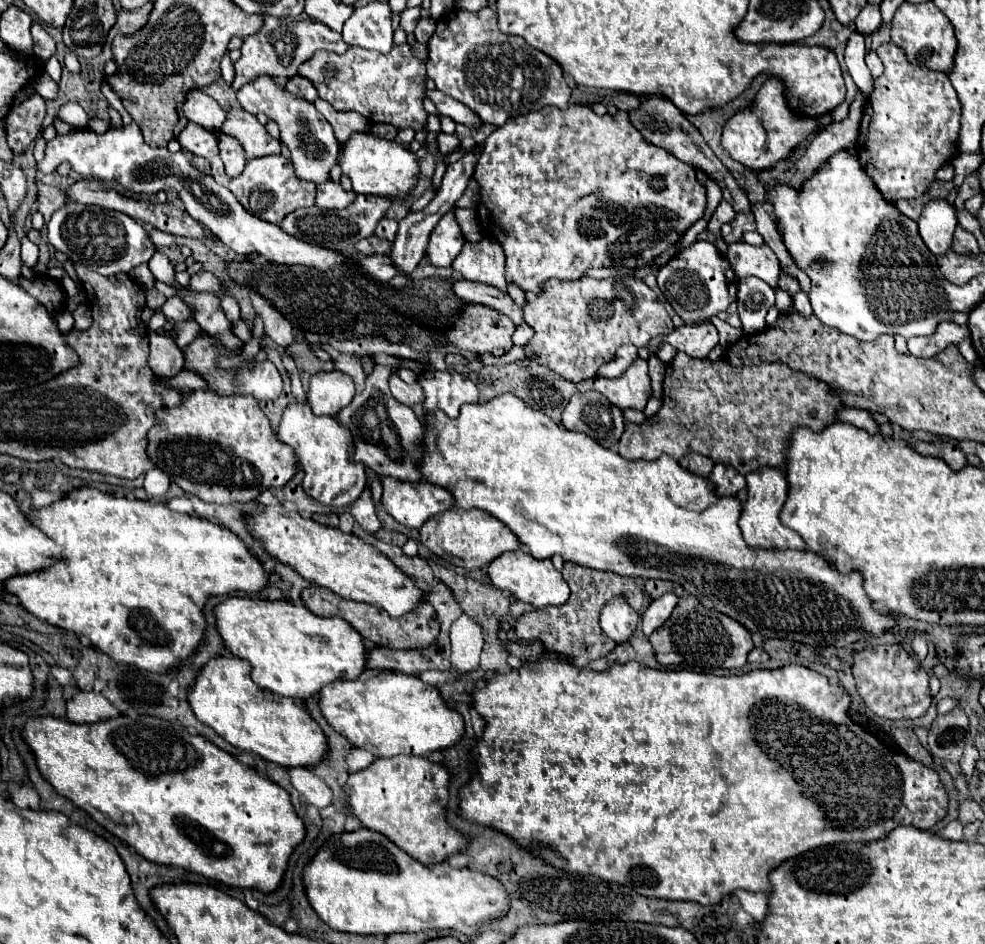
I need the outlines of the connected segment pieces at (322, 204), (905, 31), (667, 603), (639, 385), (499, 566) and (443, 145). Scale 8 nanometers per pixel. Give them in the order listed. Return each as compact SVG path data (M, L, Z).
M332 180L318 186L318 192L316 192L316 206L326 210L346 208L352 200L354 200L354 192L346 192L340 184L334 184Z
M904 2L892 18L890 36L892 36L892 42L908 54L908 60L914 66L926 66L926 68L932 68L932 70L938 70L944 74L950 72L952 58L956 52L954 28L952 28L950 20L934 6L934 2L926 2L926 4Z
M664 594L664 596L652 600L652 604L642 614L642 632L646 636L650 636L658 626L662 626L662 622L666 622L666 618L670 618L676 602L678 602L676 594Z
M636 358L634 364L626 372L622 372L622 376L596 378L594 390L610 398L610 402L614 402L614 406L618 406L620 410L634 408L642 412L646 408L646 402L652 398L648 362Z
M518 548L516 552L506 552L506 554L498 556L494 562L488 564L486 574L498 590L514 596L516 600L528 602L534 608L544 608L550 604L560 606L570 596L568 584L564 582L562 574L552 566L552 562L550 560L536 560L528 552L524 552L522 548Z
M438 132L436 140L438 140L438 146L440 146L440 152L442 152L442 154L450 154L450 152L454 152L454 150L460 148L460 140L458 140L454 134Z

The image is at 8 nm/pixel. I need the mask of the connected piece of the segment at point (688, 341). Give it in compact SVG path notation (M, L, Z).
M700 322L700 324L684 324L676 328L672 334L664 338L654 338L648 348L638 350L640 358L648 358L648 352L656 352L660 342L672 344L676 350L686 352L694 358L706 358L712 348L718 346L718 330L712 322Z

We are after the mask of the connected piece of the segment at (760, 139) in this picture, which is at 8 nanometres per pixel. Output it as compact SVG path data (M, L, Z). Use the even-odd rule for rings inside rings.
M768 76L756 98L748 108L738 110L722 126L722 146L724 150L746 168L768 168L778 160L784 160L796 144L800 144L814 128L816 120L804 120L790 112L786 104L785 88L778 76Z

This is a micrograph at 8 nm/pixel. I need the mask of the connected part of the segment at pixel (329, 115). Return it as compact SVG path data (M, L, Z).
M316 98L314 106L332 124L332 128L336 132L336 138L340 142L344 142L344 138L350 132L356 132L356 130L366 132L370 128L370 122L362 114L358 114L358 112L338 112L326 100L320 100L320 98Z

